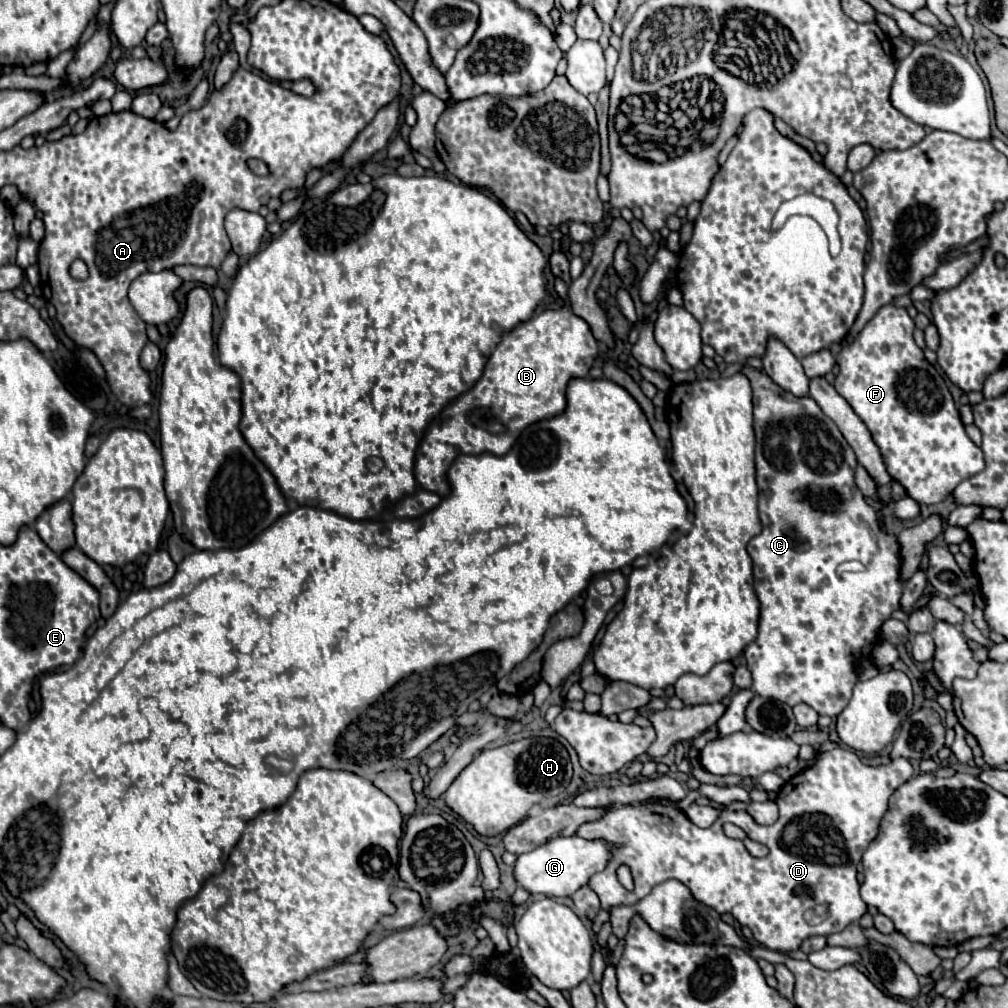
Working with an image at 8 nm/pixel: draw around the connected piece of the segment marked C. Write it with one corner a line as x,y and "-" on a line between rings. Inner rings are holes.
744,368
742,374
746,374
752,382
752,390
754,390
754,432
756,432
756,484
758,484
758,514
762,520
762,532
758,536
754,536
748,542
748,554
752,556
754,562
754,590
760,598
760,624
758,624
758,636
754,642
750,642
744,650
746,662
748,662
748,670
752,672
752,686
750,690
758,696
764,698
772,698
772,700
780,700
788,706
796,706
800,702
812,706
818,714
824,716
836,716
840,714
840,710
844,710
844,706
848,704
848,698
852,698
852,686
858,682
858,674
854,672
854,664
856,658
860,656
868,656
872,652
872,646
878,642
880,638
880,626
886,618
890,618
890,614
894,610
898,610
898,600
902,596
902,582
898,578
898,568
900,568
900,556
898,556
898,542
896,536
890,532
882,532
878,518
876,518
876,510
872,506
868,506
864,502
864,496
860,494
860,490
856,490
854,484
854,468
856,468
856,454
854,450
848,446
848,442
844,440
844,436
840,434
838,426
820,410
820,406
804,396
804,398
796,398
794,394
786,394
784,390
780,390
780,386
776,386
766,374
754,370
754,368
-
848,560
858,560
864,564
863,572
844,572
838,574
836,568
842,562

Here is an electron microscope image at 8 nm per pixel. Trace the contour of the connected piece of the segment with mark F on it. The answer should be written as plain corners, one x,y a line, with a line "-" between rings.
884,306
856,342
836,356
840,372
834,388
872,432
890,476
906,488
910,498
938,504
962,480
984,470
984,454
968,438
944,378
924,358
912,332
914,320
906,308

